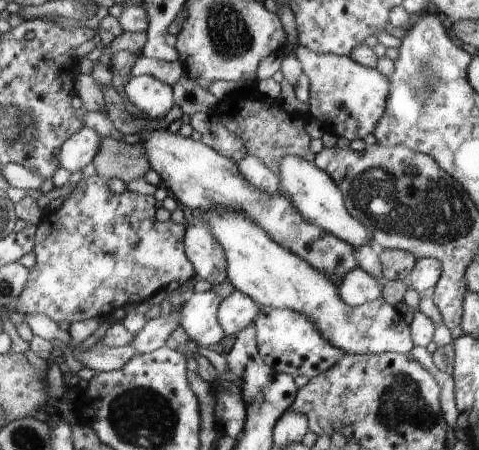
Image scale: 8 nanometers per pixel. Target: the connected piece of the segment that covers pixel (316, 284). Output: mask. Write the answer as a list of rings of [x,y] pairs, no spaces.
[[[198,211],[201,213],[200,217],[209,223],[213,236],[218,240],[218,243],[221,243],[221,246],[225,248],[225,256],[228,260],[228,278],[227,280],[235,287],[236,290],[240,290],[242,293],[249,295],[259,306],[272,306],[273,308],[284,308],[291,309],[292,311],[301,313],[302,315],[308,316],[310,320],[316,324],[316,327],[320,329],[320,333],[328,340],[332,345],[340,348],[346,354],[381,354],[384,352],[398,352],[401,354],[409,354],[414,347],[413,337],[410,337],[410,332],[408,331],[408,325],[406,321],[402,319],[402,315],[392,307],[388,305],[384,298],[380,297],[378,299],[360,304],[359,306],[350,306],[347,304],[340,296],[340,292],[336,285],[330,280],[324,272],[318,271],[316,268],[312,268],[309,263],[306,263],[306,260],[303,260],[299,255],[296,255],[294,252],[283,248],[278,242],[274,241],[270,237],[269,233],[252,217],[246,216],[244,212],[206,212]]]

